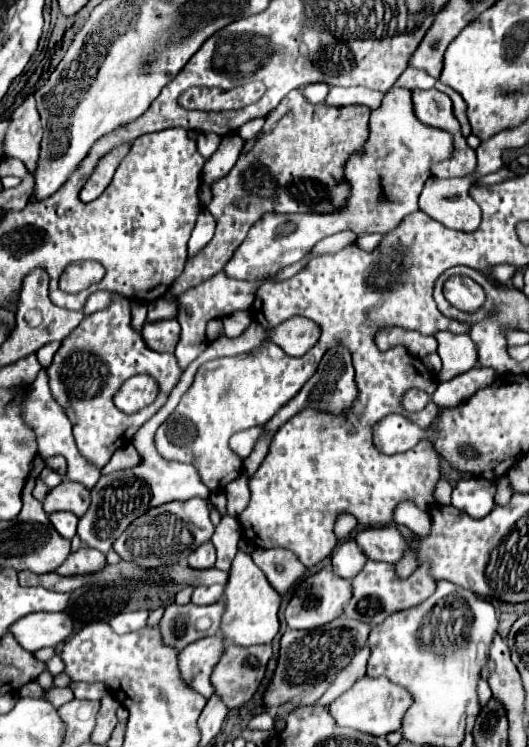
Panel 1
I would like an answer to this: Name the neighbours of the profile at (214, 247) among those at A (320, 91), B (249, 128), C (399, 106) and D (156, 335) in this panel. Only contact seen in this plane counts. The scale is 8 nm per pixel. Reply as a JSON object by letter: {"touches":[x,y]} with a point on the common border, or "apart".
{"A":{"touches":[309,100]},"B":{"touches":[258,133]},"C":{"touches":[310,212]},"D":"apart"}

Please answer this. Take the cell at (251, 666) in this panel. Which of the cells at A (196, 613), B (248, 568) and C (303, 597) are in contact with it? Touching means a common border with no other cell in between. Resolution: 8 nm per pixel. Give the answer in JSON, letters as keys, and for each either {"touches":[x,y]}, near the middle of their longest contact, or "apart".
{"A":"apart","B":{"touches":[248,645]},"C":"apart"}

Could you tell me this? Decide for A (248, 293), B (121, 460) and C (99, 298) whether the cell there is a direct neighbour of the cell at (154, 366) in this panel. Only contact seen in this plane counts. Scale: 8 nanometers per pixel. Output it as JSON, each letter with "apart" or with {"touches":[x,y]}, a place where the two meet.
{"A":{"touches":[177,362]},"B":{"touches":[116,450]},"C":{"touches":[102,309]}}

